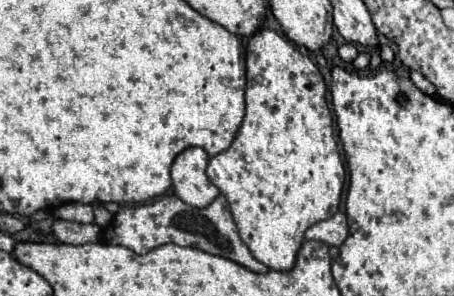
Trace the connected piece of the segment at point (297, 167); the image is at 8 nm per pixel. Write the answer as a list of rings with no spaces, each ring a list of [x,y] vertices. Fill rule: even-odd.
[[[262,28],[260,32],[256,32],[252,36],[252,40],[248,42],[248,48],[246,48],[246,116],[244,116],[244,122],[232,142],[232,146],[224,152],[220,152],[218,156],[210,158],[208,162],[208,178],[212,184],[216,184],[220,188],[220,192],[224,194],[224,198],[228,200],[228,206],[230,206],[230,212],[234,216],[234,222],[238,226],[238,232],[240,232],[240,238],[242,242],[248,246],[248,250],[254,254],[254,258],[262,264],[266,264],[270,270],[278,270],[278,272],[286,272],[286,270],[292,270],[294,268],[294,262],[296,262],[296,254],[304,242],[304,232],[314,224],[314,222],[320,222],[320,220],[326,220],[330,216],[334,216],[338,212],[338,204],[340,204],[340,196],[342,196],[342,188],[344,188],[344,178],[346,178],[346,172],[344,172],[344,164],[342,164],[342,158],[340,158],[340,152],[338,152],[338,143],[334,135],[333,130],[333,118],[330,116],[330,110],[328,110],[328,104],[326,104],[326,84],[318,72],[318,68],[312,64],[312,60],[304,54],[298,52],[298,48],[288,42],[284,36],[272,32],[272,30],[266,30]]]

